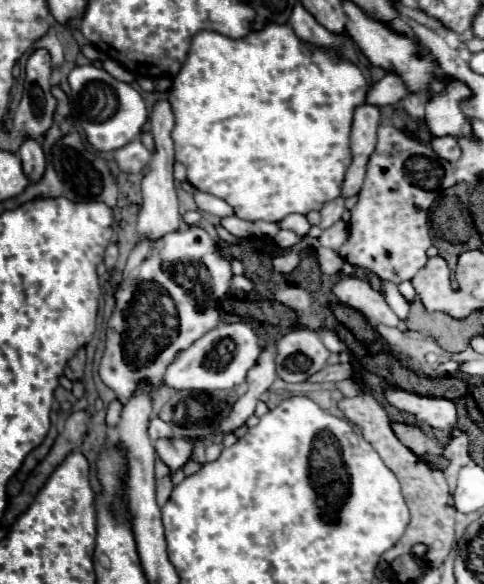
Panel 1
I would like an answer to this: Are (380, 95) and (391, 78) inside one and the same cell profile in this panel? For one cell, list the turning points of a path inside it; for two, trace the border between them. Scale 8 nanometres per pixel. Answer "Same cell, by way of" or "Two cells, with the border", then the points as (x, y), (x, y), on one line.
Same cell, by way of (384, 86)

